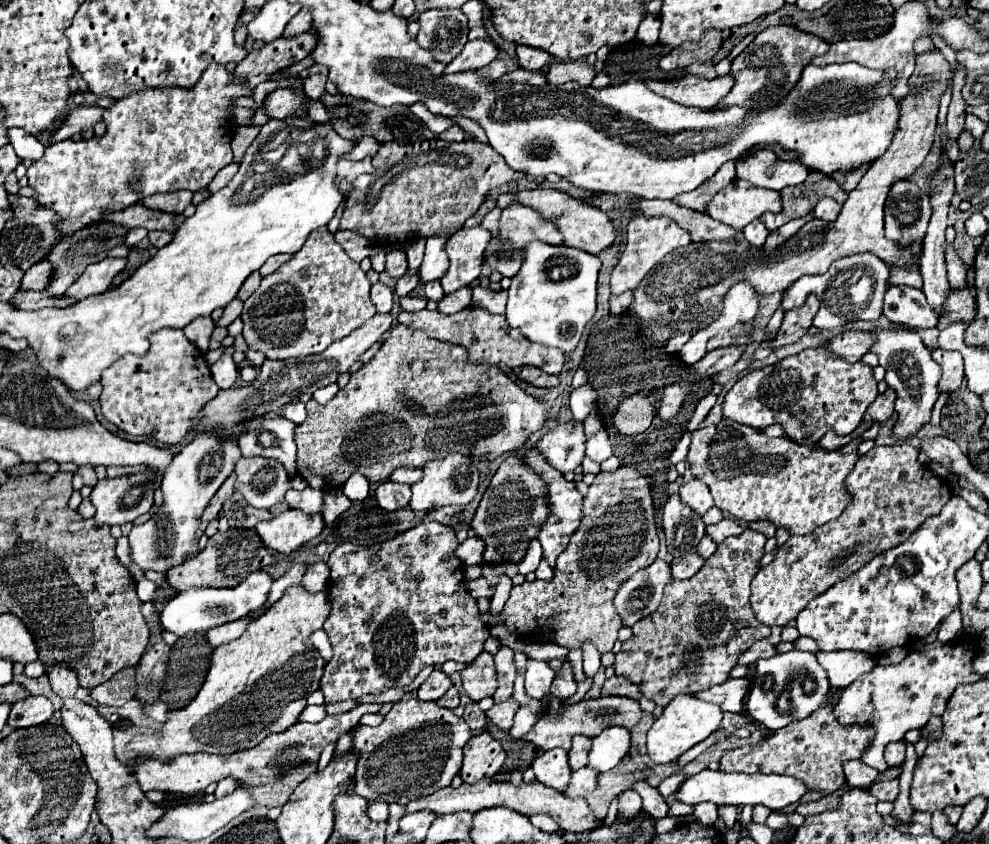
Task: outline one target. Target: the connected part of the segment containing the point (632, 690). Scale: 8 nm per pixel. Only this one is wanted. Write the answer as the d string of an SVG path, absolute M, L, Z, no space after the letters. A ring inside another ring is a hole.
M611 676L605 680L605 684L601 688L601 696L627 696L627 698L639 700L641 692L631 680L621 678L621 676Z

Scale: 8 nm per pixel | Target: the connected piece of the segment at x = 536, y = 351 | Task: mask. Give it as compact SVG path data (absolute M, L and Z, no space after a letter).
M469 306L469 308L465 308L465 310L461 310L453 316L441 314L437 310L431 312L427 308L419 310L419 312L399 310L397 322L407 326L407 328L413 328L413 330L425 330L431 338L461 344L461 346L469 348L471 360L493 364L493 366L499 366L501 370L527 364L527 366L537 366L547 374L559 374L561 368L563 368L563 352L561 350L545 348L545 346L527 342L527 338L523 338L523 334L519 334L519 330L507 326L507 320L503 316L493 316L483 308Z

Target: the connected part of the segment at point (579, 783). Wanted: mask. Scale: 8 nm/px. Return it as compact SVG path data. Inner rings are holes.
M581 768L581 770L575 770L573 774L571 774L571 782L569 782L569 786L565 788L565 796L567 798L577 798L577 796L585 796L585 794L589 794L593 788L595 788L595 784L597 784L597 774L595 774L595 770L591 770L591 768Z

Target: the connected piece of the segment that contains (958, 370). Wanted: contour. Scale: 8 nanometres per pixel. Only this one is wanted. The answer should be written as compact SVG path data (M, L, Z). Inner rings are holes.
M937 348L937 350L933 350L933 360L937 360L941 370L943 370L941 380L939 380L939 392L941 394L955 392L963 382L963 358L961 358L961 354Z

